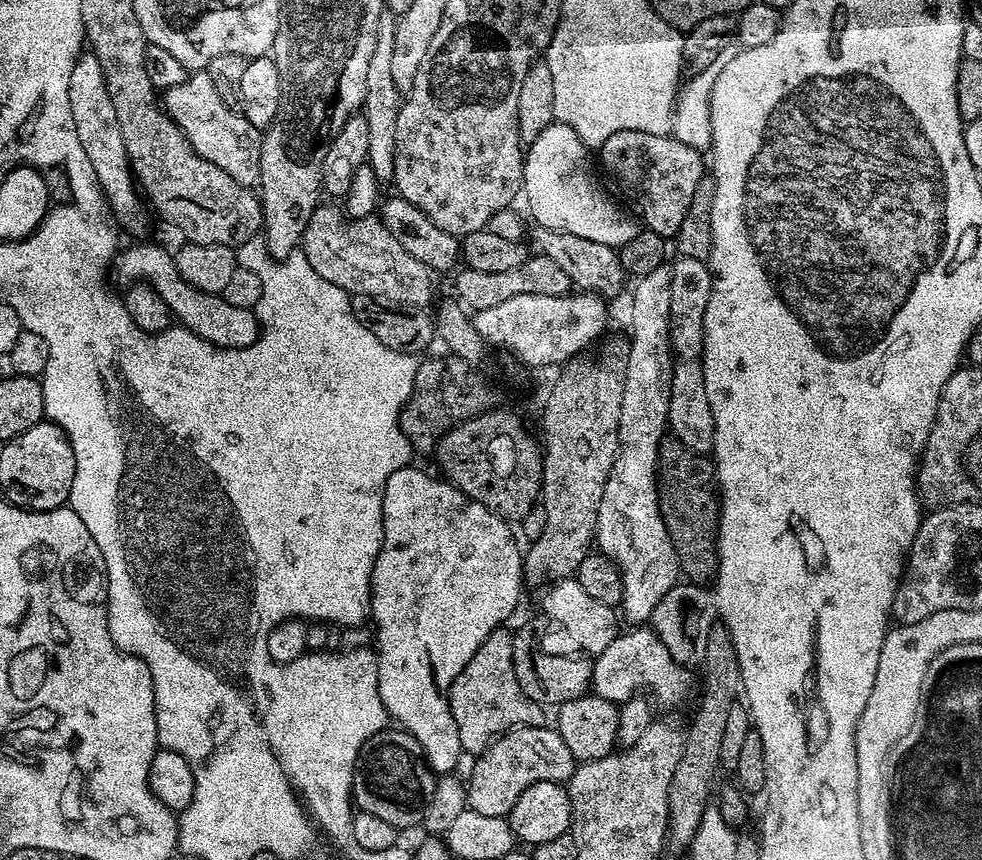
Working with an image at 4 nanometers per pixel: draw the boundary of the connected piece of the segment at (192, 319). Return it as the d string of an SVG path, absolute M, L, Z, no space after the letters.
M136 244L119 253L114 261L114 276L131 286L137 282L149 284L162 296L169 312L183 327L210 342L215 348L245 348L260 337L260 317L252 308L239 308L226 302L223 295L204 292L181 278L176 269L176 257L156 244Z

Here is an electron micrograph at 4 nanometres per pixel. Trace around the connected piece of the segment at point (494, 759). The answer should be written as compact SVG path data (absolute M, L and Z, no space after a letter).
M555 727L510 728L497 735L492 743L476 757L474 770L466 780L469 809L487 817L507 817L508 812L522 798L522 792L534 782L564 784L572 776L577 760L562 742L562 734Z

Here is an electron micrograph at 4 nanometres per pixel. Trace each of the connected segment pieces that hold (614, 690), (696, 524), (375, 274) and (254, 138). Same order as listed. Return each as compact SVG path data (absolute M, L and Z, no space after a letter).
M636 626L628 631L632 632L621 631L616 635L614 642L610 642L610 646L592 660L591 691L613 700L617 706L632 699L634 694L647 694L664 708L678 707L688 696L688 676L684 673L687 671L674 662L670 650L656 637L651 627Z
M666 438L658 450L656 467L656 493L660 499L660 513L666 522L670 542L674 542L676 556L680 560L680 570L692 582L711 581L716 574L716 563L720 560L716 553L716 539L720 529L720 489L716 487L716 466L707 455L692 452L682 442Z
M317 206L308 219L302 251L326 282L334 282L334 286L352 296L369 296L398 306L429 307L428 303L436 296L438 276L426 262L418 262L414 254L406 254L402 242L375 215L349 219L339 207L324 207Z
M193 71L186 82L163 89L162 107L186 134L190 146L199 156L206 158L206 162L214 162L214 166L226 170L226 174L239 184L252 186L259 181L261 129L250 126L244 115L222 102L208 71Z

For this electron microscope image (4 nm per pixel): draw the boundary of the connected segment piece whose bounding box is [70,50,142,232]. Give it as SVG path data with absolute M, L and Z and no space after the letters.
M90 50L81 51L80 56L74 62L74 70L70 72L70 118L74 118L78 130L78 142L82 142L82 150L86 150L86 158L90 158L90 166L94 166L96 182L100 186L100 191L104 193L104 199L111 215L117 221L120 219L130 231L138 231L142 196L138 191L138 181L132 175L132 164L126 154L126 142L122 142L118 114L114 114L114 102L110 102L110 90L106 90L106 74L102 74L102 62L98 62L98 58Z

